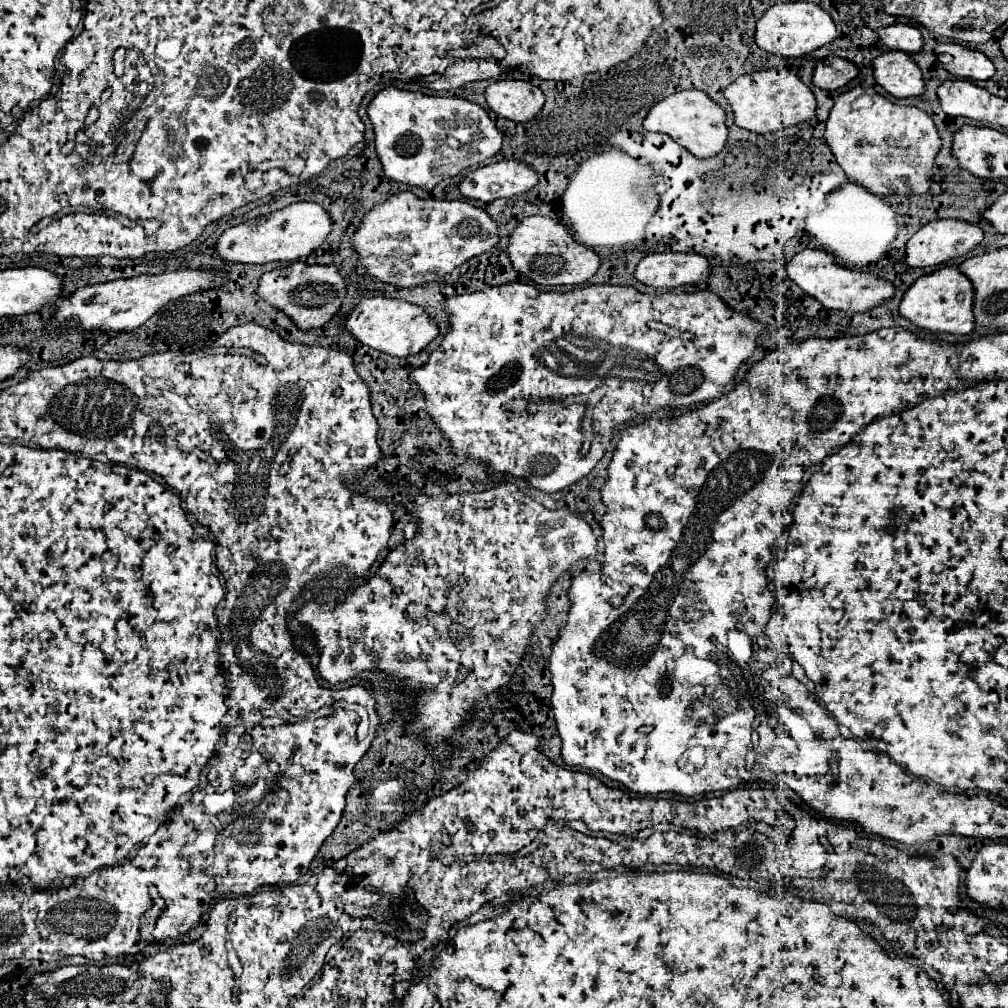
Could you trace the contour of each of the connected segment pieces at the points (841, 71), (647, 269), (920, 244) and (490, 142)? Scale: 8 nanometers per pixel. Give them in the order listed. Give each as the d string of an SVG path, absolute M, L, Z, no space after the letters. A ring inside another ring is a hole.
M843 58L819 60L813 70L813 84L821 90L837 90L859 74L855 64Z
M653 252L641 258L635 268L635 278L653 288L677 288L701 282L709 272L709 262L699 254Z
M933 220L925 224L919 232L911 236L911 240L905 246L905 264L913 268L925 268L925 266L939 266L951 258L965 256L971 252L979 242L983 240L983 232L979 226L961 222L961 220Z
M387 86L379 90L375 98L369 102L367 116L375 128L375 148L383 164L385 176L395 182L403 182L423 190L433 190L443 178L451 178L467 168L479 166L483 160L495 156L501 150L501 132L497 130L495 122L481 106L463 98L427 96L423 92L409 92L409 90L397 90L393 86ZM449 136L459 142L459 148L451 148L445 142L445 138Z

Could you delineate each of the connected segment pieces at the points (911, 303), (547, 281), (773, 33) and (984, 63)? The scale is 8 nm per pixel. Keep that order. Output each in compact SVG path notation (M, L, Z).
M945 266L935 270L933 274L917 278L907 288L899 304L899 316L927 332L937 332L937 334L947 332L953 336L969 336L973 332L971 300L973 300L971 282L963 278L957 266Z
M529 216L519 220L515 230L509 234L509 246L507 246L507 256L513 264L513 268L533 280L535 284L541 286L575 286L587 282L599 268L599 256L573 240L571 232L547 218L547 216Z
M783 2L771 6L757 22L757 32L755 32L755 42L759 48L787 56L787 58L797 58L805 56L825 44L829 44L837 36L833 18L815 2Z
M939 44L935 48L937 60L941 68L945 68L949 74L957 78L967 78L967 80L989 80L995 74L993 62L977 50L967 48L965 44Z

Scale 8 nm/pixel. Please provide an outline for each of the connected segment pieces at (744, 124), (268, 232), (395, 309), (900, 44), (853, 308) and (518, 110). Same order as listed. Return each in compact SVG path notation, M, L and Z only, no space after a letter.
M771 68L763 72L753 72L739 76L731 82L725 90L725 98L735 114L735 124L755 134L777 132L799 122L807 122L815 116L815 96L813 92L789 70L785 68Z
M297 202L267 216L247 220L227 228L213 250L213 256L227 264L267 264L267 262L295 262L317 250L331 230L327 212L315 202Z
M363 298L345 318L345 328L361 344L397 358L417 354L437 338L437 324L421 306L393 298Z
M893 24L879 30L879 38L891 50L903 50L907 54L917 54L923 48L921 32L911 24Z
M801 250L793 256L793 260L787 264L789 278L811 298L819 300L829 310L843 310L843 312L867 312L873 306L879 306L887 302L893 296L893 284L879 280L875 276L849 270L843 266L837 266L833 262L831 254L825 254L823 250Z
M495 80L485 90L489 108L507 120L525 122L535 118L543 108L543 92L523 80Z

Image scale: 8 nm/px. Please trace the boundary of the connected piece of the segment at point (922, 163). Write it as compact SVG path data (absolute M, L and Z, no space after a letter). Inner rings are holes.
M853 88L837 96L829 120L825 124L825 140L835 154L839 166L847 178L873 194L923 194L929 190L929 178L933 176L933 158L941 148L941 138L933 120L915 106L899 106L877 94L875 88Z

